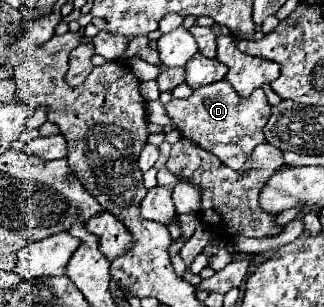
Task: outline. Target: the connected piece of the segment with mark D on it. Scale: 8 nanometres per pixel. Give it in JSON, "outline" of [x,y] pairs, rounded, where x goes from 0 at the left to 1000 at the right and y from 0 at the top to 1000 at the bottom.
{"outline":[[[701,264],[614,283],[577,322],[534,316],[522,336],[509,336],[509,368],[565,446],[602,459],[620,485],[657,498],[688,537],[725,557],[738,557],[781,485],[818,459],[812,414],[830,388],[830,362],[836,342],[824,336],[812,290],[787,290],[775,316],[744,316]]]}

